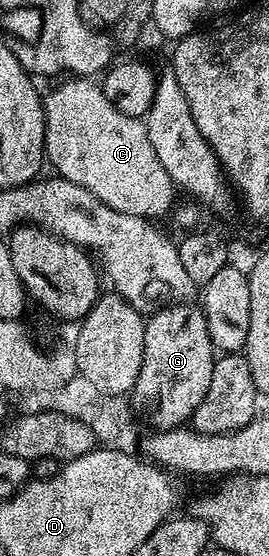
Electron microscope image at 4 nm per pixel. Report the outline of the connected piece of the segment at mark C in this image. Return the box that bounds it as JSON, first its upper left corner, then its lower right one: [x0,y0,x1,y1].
[42,77,176,219]

